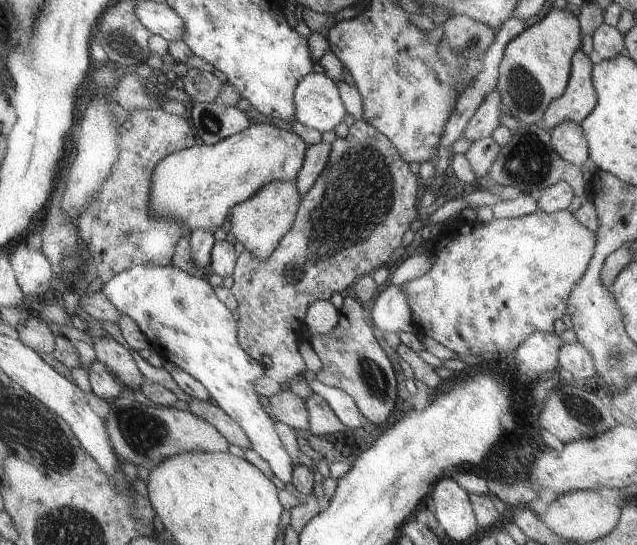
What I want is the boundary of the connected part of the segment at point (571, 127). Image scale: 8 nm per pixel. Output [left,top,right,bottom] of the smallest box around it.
[550,121,590,167]

